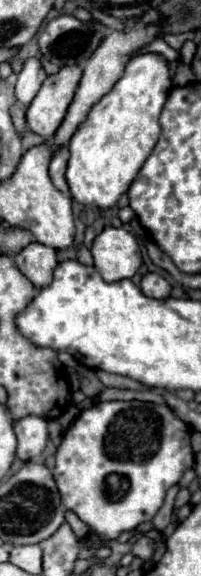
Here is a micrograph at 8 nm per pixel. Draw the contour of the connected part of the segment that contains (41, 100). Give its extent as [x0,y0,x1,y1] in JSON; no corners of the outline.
[26,66,82,138]

